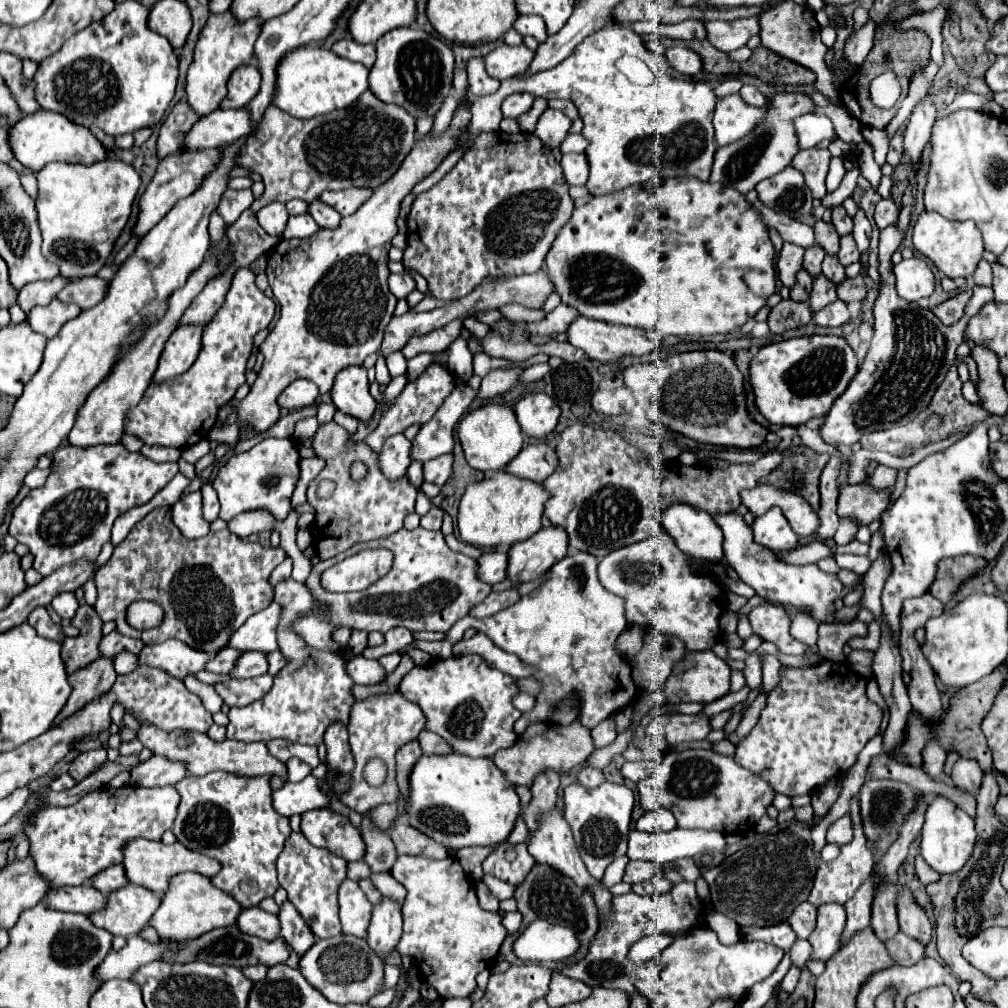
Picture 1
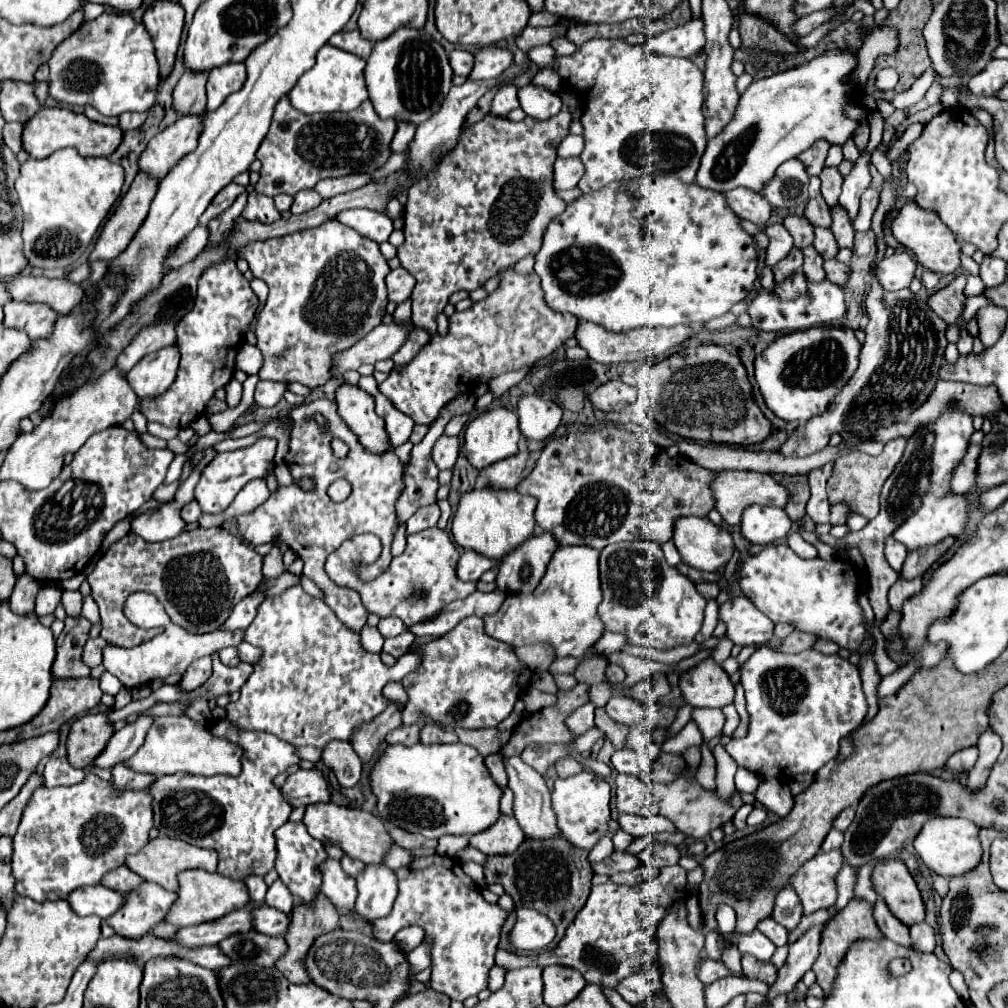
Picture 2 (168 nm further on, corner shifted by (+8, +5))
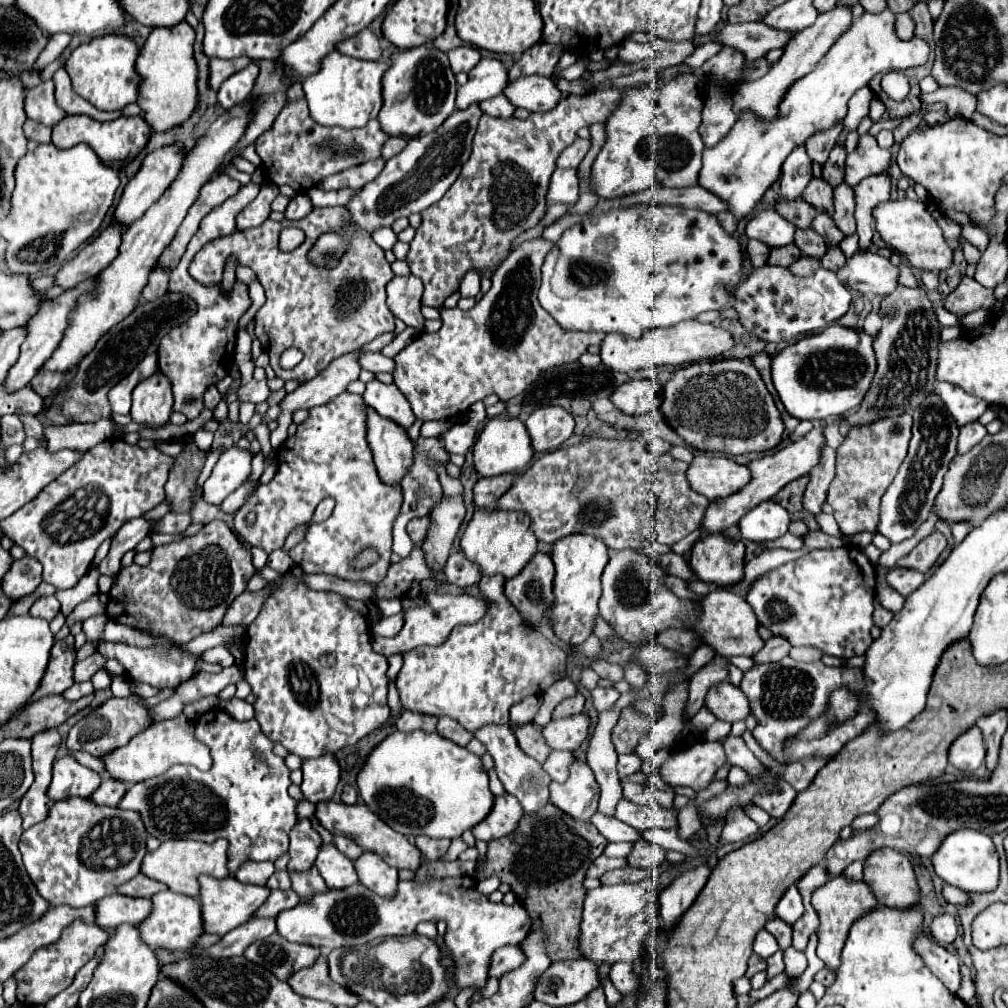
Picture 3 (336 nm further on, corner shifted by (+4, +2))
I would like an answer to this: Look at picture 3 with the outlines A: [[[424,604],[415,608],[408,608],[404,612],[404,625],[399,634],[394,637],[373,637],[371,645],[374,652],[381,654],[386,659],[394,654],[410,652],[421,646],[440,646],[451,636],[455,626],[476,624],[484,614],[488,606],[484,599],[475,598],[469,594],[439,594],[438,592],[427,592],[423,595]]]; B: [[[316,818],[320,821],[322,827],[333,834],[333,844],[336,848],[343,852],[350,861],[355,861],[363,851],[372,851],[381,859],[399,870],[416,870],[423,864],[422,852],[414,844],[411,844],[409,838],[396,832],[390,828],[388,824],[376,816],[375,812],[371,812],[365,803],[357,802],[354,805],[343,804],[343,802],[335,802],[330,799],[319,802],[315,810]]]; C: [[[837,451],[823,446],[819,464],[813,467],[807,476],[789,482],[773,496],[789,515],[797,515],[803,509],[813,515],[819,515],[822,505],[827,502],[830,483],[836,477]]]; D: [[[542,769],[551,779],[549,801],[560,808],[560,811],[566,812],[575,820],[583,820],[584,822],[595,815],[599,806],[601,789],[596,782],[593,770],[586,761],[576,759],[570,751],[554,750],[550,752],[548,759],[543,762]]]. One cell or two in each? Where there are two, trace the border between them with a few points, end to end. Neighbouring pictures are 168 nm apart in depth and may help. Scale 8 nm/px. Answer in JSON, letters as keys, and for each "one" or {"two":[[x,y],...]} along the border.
{"A":"one","B":{"two":[[333,835],[339,833],[350,837],[363,850]]},"C":{"two":[[807,475],[808,481],[802,494],[803,508]]},"D":{"two":[[573,757],[565,780],[560,782],[551,781]]}}

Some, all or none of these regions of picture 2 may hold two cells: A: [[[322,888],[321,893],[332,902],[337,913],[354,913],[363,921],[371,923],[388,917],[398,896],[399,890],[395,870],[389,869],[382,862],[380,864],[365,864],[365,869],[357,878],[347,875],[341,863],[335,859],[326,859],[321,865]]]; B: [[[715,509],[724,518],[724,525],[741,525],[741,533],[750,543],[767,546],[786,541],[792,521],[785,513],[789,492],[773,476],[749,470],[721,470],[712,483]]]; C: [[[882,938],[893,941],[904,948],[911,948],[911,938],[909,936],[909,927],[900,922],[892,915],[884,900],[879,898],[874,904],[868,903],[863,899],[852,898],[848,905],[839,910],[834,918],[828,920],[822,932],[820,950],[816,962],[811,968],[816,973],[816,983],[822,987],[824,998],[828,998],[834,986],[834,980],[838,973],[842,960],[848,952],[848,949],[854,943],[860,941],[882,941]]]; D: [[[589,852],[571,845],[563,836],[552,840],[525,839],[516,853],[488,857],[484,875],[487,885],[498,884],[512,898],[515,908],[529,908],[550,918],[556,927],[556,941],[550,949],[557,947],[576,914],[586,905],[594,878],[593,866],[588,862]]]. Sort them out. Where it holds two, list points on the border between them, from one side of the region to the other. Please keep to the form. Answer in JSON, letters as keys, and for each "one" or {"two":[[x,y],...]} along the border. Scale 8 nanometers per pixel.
{"A":{"two":[[357,878],[357,897],[354,912]]},"B":{"two":[[784,509],[772,505],[751,504],[741,514],[741,524]]},"C":{"two":[[873,904],[872,915],[883,937]]},"D":"one"}

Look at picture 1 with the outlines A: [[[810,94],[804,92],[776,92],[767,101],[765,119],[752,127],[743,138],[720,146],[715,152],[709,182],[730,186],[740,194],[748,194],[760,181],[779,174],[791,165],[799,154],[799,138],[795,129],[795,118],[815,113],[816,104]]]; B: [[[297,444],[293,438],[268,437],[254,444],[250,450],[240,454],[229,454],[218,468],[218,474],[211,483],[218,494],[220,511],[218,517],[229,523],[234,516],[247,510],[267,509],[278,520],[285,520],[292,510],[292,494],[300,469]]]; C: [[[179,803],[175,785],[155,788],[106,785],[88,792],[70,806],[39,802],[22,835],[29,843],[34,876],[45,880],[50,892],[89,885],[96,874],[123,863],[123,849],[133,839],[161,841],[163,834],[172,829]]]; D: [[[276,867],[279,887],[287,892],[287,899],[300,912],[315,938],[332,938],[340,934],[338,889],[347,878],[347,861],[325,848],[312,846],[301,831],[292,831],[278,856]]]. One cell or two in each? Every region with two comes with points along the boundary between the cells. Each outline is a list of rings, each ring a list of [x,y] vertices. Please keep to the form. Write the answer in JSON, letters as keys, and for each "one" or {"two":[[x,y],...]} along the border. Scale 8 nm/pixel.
{"A":"one","B":"one","C":"one","D":"one"}

